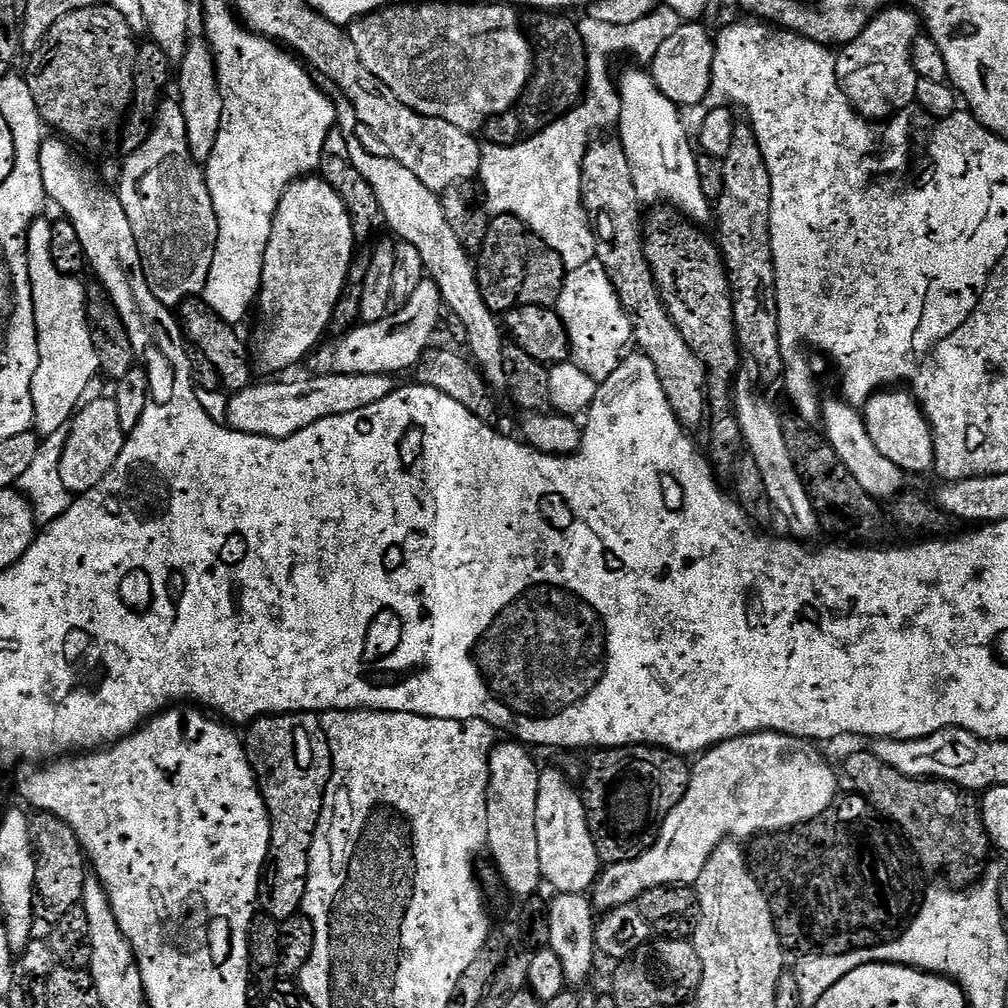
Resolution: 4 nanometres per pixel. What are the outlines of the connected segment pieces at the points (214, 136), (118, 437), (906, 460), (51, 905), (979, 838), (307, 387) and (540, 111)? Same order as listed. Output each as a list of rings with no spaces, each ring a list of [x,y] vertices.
[[[192,6],[188,10],[188,45],[186,54],[178,62],[174,72],[174,88],[180,91],[178,103],[182,106],[182,118],[186,118],[186,142],[190,146],[190,154],[197,162],[207,162],[210,154],[214,152],[214,142],[218,142],[218,130],[222,126],[222,94],[216,77],[216,59],[212,54],[212,48],[208,44],[208,38],[204,34],[204,13],[199,7]]]
[[[115,399],[90,400],[72,417],[70,436],[66,439],[65,450],[62,452],[62,484],[71,494],[88,492],[94,486],[98,486],[98,482],[106,478],[114,462],[118,462],[118,454],[122,454],[122,446],[126,439],[126,433],[118,423],[118,406]]]
[[[881,390],[863,405],[862,415],[870,434],[870,442],[874,442],[880,453],[890,458],[890,462],[894,462],[894,466],[898,466],[906,474],[924,472],[936,462],[931,423],[911,391],[896,391],[900,390]]]
[[[36,812],[28,821],[32,852],[36,855],[36,885],[32,893],[32,911],[37,921],[45,920],[48,926],[56,923],[66,910],[79,905],[84,893],[86,879],[86,857],[80,848],[74,830],[62,818],[49,812]]]
[[[872,750],[852,752],[844,760],[844,776],[853,793],[865,797],[885,820],[902,833],[921,869],[936,868],[945,885],[963,890],[976,883],[989,863],[990,841],[983,824],[981,805],[971,791],[939,779],[900,774],[880,761]]]
[[[334,374],[333,376],[309,375],[309,380],[292,380],[289,384],[260,384],[254,382],[246,390],[233,392],[228,399],[227,427],[233,432],[265,436],[281,440],[290,438],[322,418],[334,418],[338,414],[354,414],[354,410],[366,410],[374,402],[382,402],[395,392],[398,384],[386,374]]]
[[[540,10],[533,16],[536,17],[526,24],[528,43],[532,46],[532,75],[515,104],[484,124],[482,136],[487,143],[514,146],[542,134],[548,128],[548,120],[569,109],[572,101],[579,98],[577,93],[587,85],[588,55],[577,21],[567,20],[567,15],[552,10]]]

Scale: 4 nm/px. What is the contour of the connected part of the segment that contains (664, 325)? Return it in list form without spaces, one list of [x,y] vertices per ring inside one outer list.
[[[597,139],[588,148],[586,158],[582,162],[582,186],[580,187],[584,210],[588,215],[588,225],[596,236],[596,259],[600,260],[613,283],[617,298],[624,308],[629,322],[632,323],[632,340],[640,348],[639,351],[650,362],[654,362],[654,374],[658,374],[658,382],[662,382],[662,391],[666,394],[666,402],[670,402],[670,410],[678,418],[678,422],[686,430],[693,430],[706,420],[706,369],[703,362],[690,350],[690,346],[682,338],[678,326],[670,318],[668,308],[662,302],[660,291],[652,271],[648,265],[648,259],[644,256],[645,237],[640,236],[640,211],[642,205],[638,194],[634,190],[634,182],[630,174],[630,162],[626,162],[624,147],[619,139]]]

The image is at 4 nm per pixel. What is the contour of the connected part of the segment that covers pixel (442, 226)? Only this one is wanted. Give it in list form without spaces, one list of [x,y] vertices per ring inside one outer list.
[[[336,94],[331,97],[331,101],[336,107],[338,130],[346,138],[346,146],[350,150],[350,162],[354,162],[358,174],[362,174],[362,178],[370,182],[370,190],[374,190],[374,198],[378,198],[383,223],[386,222],[392,227],[393,237],[400,236],[396,238],[414,246],[414,250],[422,254],[425,273],[438,286],[443,307],[449,313],[457,315],[459,321],[465,326],[468,339],[467,351],[489,388],[506,389],[506,366],[504,365],[506,336],[502,331],[501,321],[497,313],[489,310],[482,298],[482,290],[476,281],[476,265],[473,257],[462,246],[462,242],[458,242],[454,230],[450,230],[450,222],[446,222],[440,196],[426,186],[422,186],[422,182],[418,182],[418,177],[410,170],[406,170],[402,162],[392,159],[387,154],[375,156],[360,141],[360,136],[356,133],[357,125],[353,123],[356,120],[354,106],[347,98]]]

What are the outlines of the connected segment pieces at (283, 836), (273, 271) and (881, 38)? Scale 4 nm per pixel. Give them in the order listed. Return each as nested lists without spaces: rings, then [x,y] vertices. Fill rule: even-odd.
[[[285,712],[283,716],[259,716],[247,725],[244,753],[256,776],[270,822],[268,859],[260,877],[258,908],[281,922],[304,907],[310,846],[322,814],[326,786],[332,777],[332,751],[315,712]]]
[[[305,178],[286,189],[274,214],[270,238],[264,251],[264,269],[260,275],[260,329],[256,332],[256,348],[254,344],[257,365],[260,363],[268,372],[284,372],[294,367],[304,355],[305,359],[321,343],[320,335],[329,331],[334,306],[344,293],[348,268],[354,257],[352,247],[352,219],[342,198],[338,198],[336,191],[325,180]]]
[[[889,6],[880,9],[858,38],[854,38],[849,44],[839,49],[836,57],[836,77],[840,88],[846,94],[846,98],[852,103],[852,107],[864,117],[865,120],[883,122],[900,112],[903,108],[909,107],[916,99],[916,67],[912,65],[912,54],[916,37],[921,35],[922,21],[913,9],[907,6],[895,8]]]

